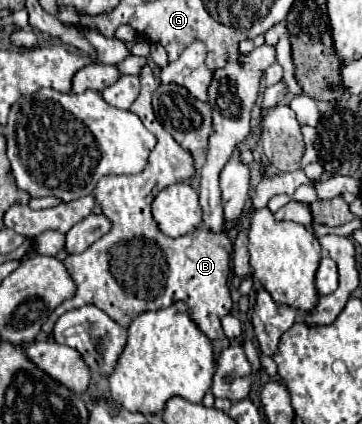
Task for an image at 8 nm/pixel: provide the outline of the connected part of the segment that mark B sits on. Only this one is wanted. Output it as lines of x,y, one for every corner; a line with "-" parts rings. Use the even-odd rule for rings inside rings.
145,65
141,71
141,93
133,101
131,111
137,113
143,125
157,137
157,145
149,155
147,167
139,175
107,175
99,179
93,197
101,205
103,215
111,221
111,231
99,237
87,251
81,255
69,255
63,263
67,273
77,285
77,291
71,299
61,303
43,323
43,335
51,335
55,321
77,307
97,305
103,309
113,321
123,327
145,313
155,309
165,309
177,301
185,301
189,305
189,313
193,321
201,327
201,331
211,339
223,339
221,319
231,311
231,295
227,287
227,275
231,271
231,239
225,233
211,235
207,227
195,229
183,237
167,237
155,225
152,215
151,201
155,195
171,183
179,183
189,179
195,173
193,155
183,151
179,143
163,129
163,125
155,119
151,109
151,95
159,87
157,77
151,67

